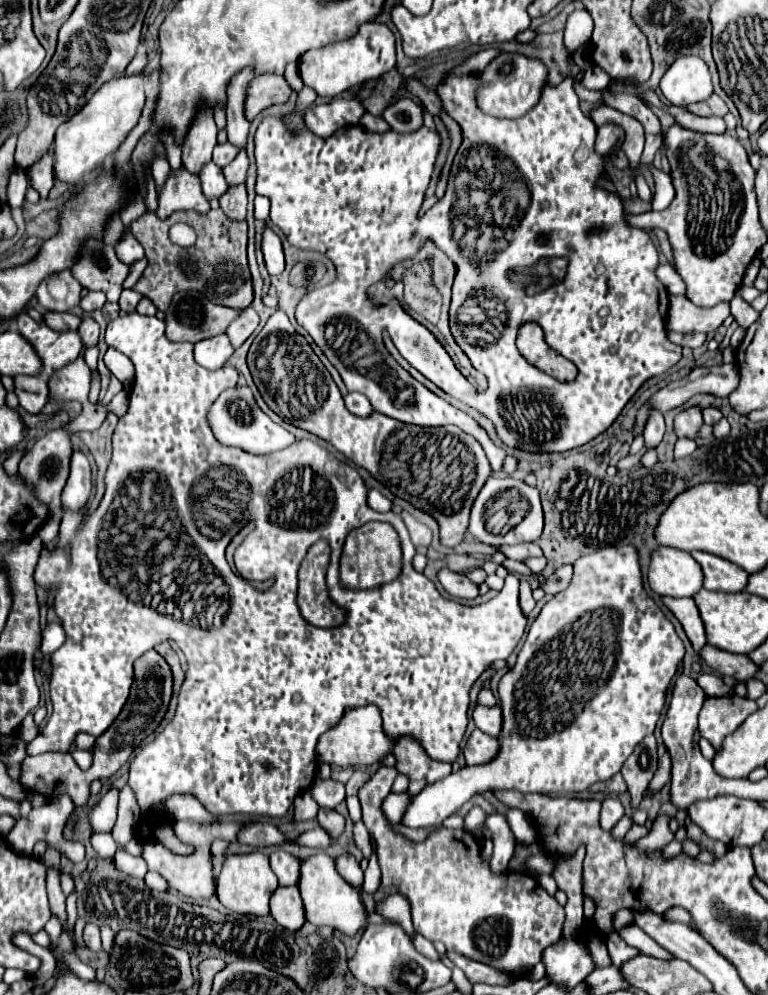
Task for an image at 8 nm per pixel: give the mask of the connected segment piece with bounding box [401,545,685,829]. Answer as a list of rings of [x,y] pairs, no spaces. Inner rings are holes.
[[[605,547],[591,555],[583,555],[573,563],[575,575],[571,585],[557,593],[541,609],[533,621],[527,639],[517,655],[517,663],[499,683],[499,699],[503,709],[503,731],[499,735],[501,751],[493,763],[481,767],[463,767],[449,777],[427,785],[411,797],[401,823],[411,829],[439,827],[469,797],[481,791],[517,789],[521,793],[577,793],[589,789],[597,781],[605,781],[621,771],[633,747],[655,731],[665,691],[685,655],[685,647],[673,625],[665,619],[655,601],[645,593],[637,551],[633,547]],[[553,641],[553,699],[543,691],[543,675],[529,669],[539,649]]]

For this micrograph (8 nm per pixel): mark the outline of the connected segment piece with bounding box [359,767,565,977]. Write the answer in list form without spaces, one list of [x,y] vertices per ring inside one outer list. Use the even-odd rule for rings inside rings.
[[[379,767],[379,771],[363,783],[359,789],[359,801],[363,807],[363,823],[367,825],[369,833],[373,835],[377,843],[377,857],[381,865],[381,885],[375,891],[375,903],[385,899],[387,895],[403,895],[409,901],[411,907],[411,919],[415,925],[415,931],[421,933],[427,939],[443,941],[447,951],[457,951],[473,961],[485,963],[493,969],[499,969],[513,977],[523,977],[525,971],[533,969],[541,961],[541,951],[549,947],[549,943],[555,943],[561,939],[563,921],[565,921],[565,909],[553,899],[549,899],[549,893],[535,881],[535,877],[527,873],[501,873],[493,875],[489,869],[489,863],[483,863],[479,855],[471,855],[469,847],[465,845],[465,831],[453,831],[453,829],[437,829],[427,837],[423,843],[413,843],[405,839],[403,835],[397,835],[389,829],[387,819],[381,811],[381,801],[391,793],[393,779],[397,777],[397,771],[393,767]]]

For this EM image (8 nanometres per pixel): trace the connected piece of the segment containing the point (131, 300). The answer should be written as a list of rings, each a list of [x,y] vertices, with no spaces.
[[[125,289],[125,291],[121,293],[121,297],[119,297],[119,307],[121,307],[121,311],[125,311],[125,313],[135,311],[135,307],[137,307],[137,303],[139,303],[141,297],[143,297],[143,295],[139,295],[137,291],[133,293],[131,289]]]

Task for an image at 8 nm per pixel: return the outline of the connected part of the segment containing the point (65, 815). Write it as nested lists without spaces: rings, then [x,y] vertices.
[[[67,795],[55,797],[55,799],[51,799],[49,803],[45,803],[45,805],[41,805],[41,807],[33,807],[33,809],[31,809],[31,813],[29,813],[27,817],[23,817],[21,821],[17,821],[17,823],[15,823],[15,827],[11,829],[11,833],[9,833],[5,839],[7,839],[9,847],[11,847],[13,851],[21,853],[21,855],[31,855],[31,853],[33,853],[33,845],[35,845],[37,841],[41,841],[41,839],[43,839],[43,841],[47,841],[51,847],[55,847],[55,849],[63,851],[63,853],[65,853],[71,861],[79,863],[79,861],[83,861],[83,859],[85,859],[85,849],[83,849],[83,845],[67,843],[67,841],[61,837],[61,831],[63,831],[63,827],[65,827],[67,819],[73,815],[73,811],[75,811],[73,801],[71,801]]]

